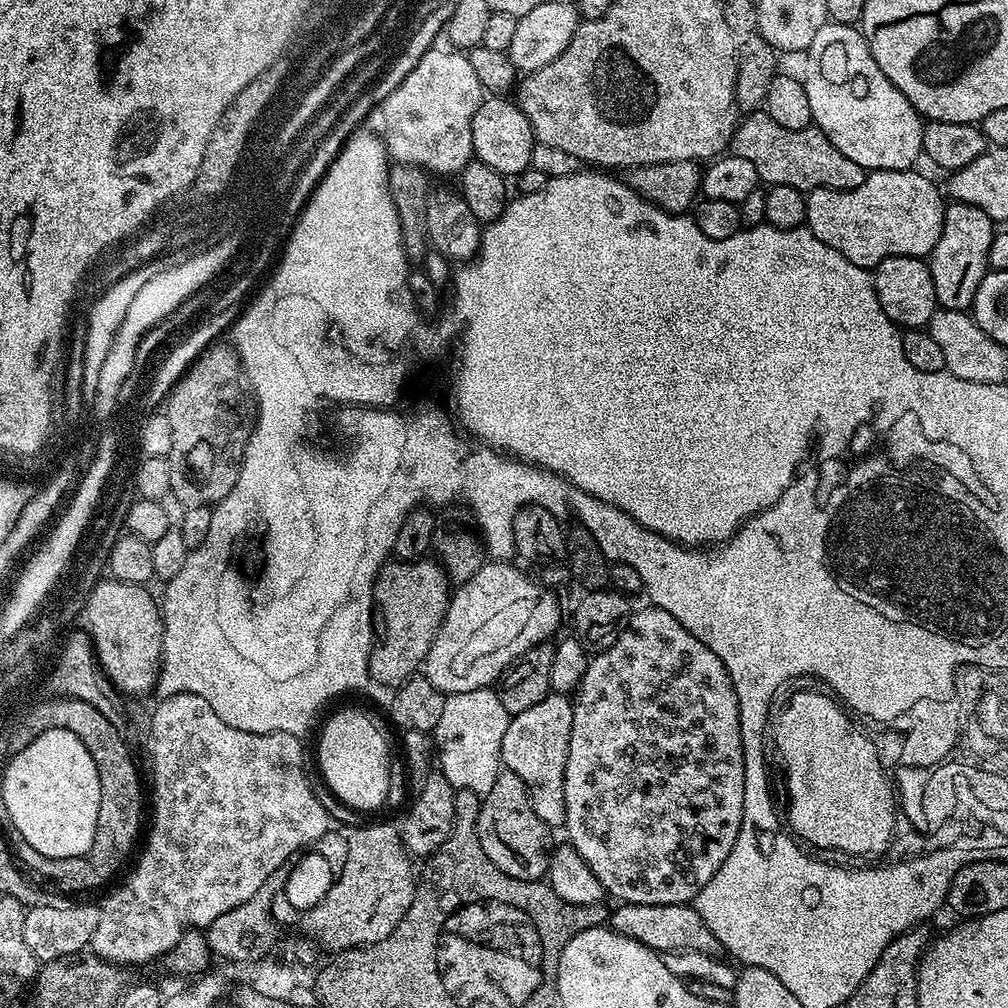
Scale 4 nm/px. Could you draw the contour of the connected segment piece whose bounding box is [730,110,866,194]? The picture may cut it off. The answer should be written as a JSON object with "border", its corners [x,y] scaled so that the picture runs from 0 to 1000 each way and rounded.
{"border":[[[757,109],[741,112],[731,122],[730,132],[726,135],[725,154],[740,157],[752,169],[755,180],[765,185],[788,185],[796,191],[807,190],[809,187],[827,188],[847,188],[855,185],[859,169],[844,157],[839,157],[815,128],[803,125],[796,129],[780,129],[772,125],[768,117]]]}

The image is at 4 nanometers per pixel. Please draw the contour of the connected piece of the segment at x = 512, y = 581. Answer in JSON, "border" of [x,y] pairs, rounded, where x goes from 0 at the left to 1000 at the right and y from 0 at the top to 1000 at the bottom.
{"border":[[[481,558],[466,577],[447,588],[438,621],[427,641],[419,660],[419,670],[436,687],[465,687],[491,680],[500,667],[522,645],[549,634],[556,619],[556,595],[544,583],[519,571],[508,558]]]}

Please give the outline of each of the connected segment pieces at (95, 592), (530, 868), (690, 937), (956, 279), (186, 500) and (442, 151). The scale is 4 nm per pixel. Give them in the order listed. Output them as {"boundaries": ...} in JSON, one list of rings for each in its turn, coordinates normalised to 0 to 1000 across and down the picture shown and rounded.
{"boundaries":[[[[110,573],[100,574],[88,589],[87,596],[81,608],[82,622],[85,624],[91,640],[95,643],[95,653],[107,674],[116,686],[124,691],[143,690],[156,682],[160,665],[162,649],[163,612],[160,610],[160,600],[147,588],[148,584],[142,579],[130,579]]],[[[498,764],[494,768],[494,772],[490,772],[488,777],[483,779],[476,795],[472,826],[478,843],[482,843],[482,851],[486,851],[486,855],[490,855],[490,859],[494,859],[494,863],[498,863],[498,867],[515,873],[541,872],[546,848],[546,836],[544,837],[546,822],[538,815],[538,812],[534,812],[534,808],[530,808],[528,794],[524,791],[524,781],[520,779],[518,772],[514,772],[514,768]]],[[[616,896],[615,901],[608,900],[605,905],[605,920],[609,925],[617,926],[621,931],[629,931],[629,935],[637,935],[637,938],[647,940],[656,946],[663,944],[695,944],[698,948],[715,947],[716,941],[712,931],[704,927],[704,919],[696,915],[689,900],[681,897],[621,897]]],[[[953,198],[941,201],[938,205],[937,227],[925,253],[919,258],[927,276],[927,292],[932,305],[951,310],[963,307],[966,292],[970,292],[970,284],[982,268],[980,253],[985,233],[986,220],[980,215],[978,208],[972,208],[970,204]]],[[[209,340],[191,358],[165,396],[165,411],[169,415],[169,446],[166,451],[171,483],[169,492],[183,504],[217,501],[224,490],[232,486],[232,478],[236,478],[238,473],[238,459],[242,456],[242,447],[256,412],[252,394],[242,376],[238,352],[229,340],[218,340]]],[[[428,48],[387,93],[381,142],[386,156],[433,173],[455,174],[470,157],[469,115],[482,92],[461,53]]]]}

